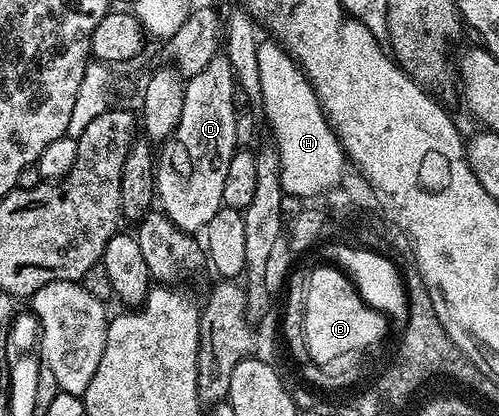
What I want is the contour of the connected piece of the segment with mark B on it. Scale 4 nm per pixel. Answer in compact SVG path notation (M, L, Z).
M336 265L327 267L314 266L311 270L311 283L308 286L306 305L306 343L310 363L325 365L335 357L346 355L356 350L368 352L368 347L373 347L385 335L385 330L390 330L389 319L376 309L369 307L367 301L360 296L352 280Z

